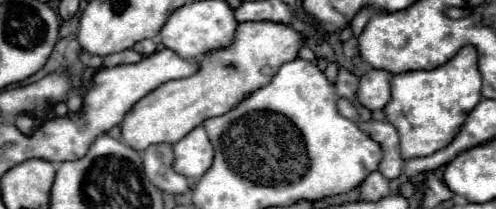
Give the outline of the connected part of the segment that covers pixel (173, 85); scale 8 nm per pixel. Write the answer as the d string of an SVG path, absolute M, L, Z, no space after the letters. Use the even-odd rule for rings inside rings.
M274 21L238 23L232 45L204 53L200 57L200 69L194 75L160 85L154 93L140 99L128 111L122 121L124 143L128 143L136 151L144 151L154 143L180 141L208 117L228 113L228 109L240 105L244 97L268 85L280 65L298 59L298 51L304 43L306 35L292 25L280 25Z

